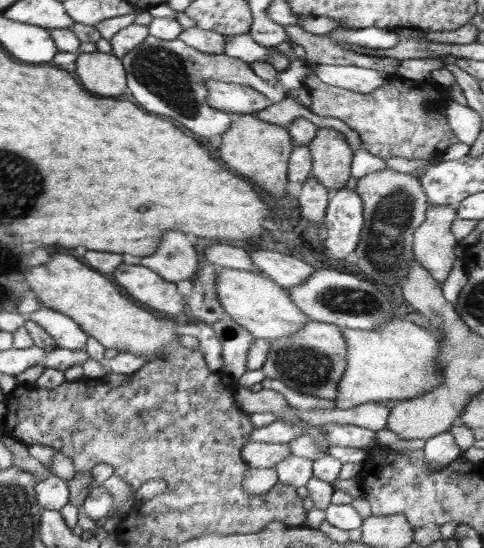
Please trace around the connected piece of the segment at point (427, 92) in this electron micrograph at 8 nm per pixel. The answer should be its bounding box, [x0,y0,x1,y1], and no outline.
[304,74,459,160]

